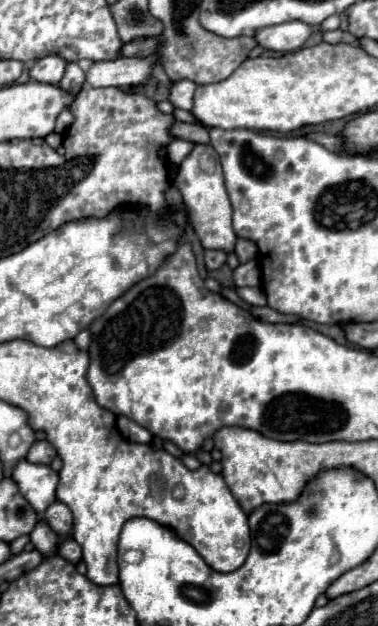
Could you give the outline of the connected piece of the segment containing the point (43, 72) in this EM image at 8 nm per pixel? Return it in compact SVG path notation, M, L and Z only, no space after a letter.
M50 54L34 62L34 66L30 68L30 76L32 80L38 80L44 84L58 84L64 76L64 70L66 70L66 60L58 58L56 54Z

